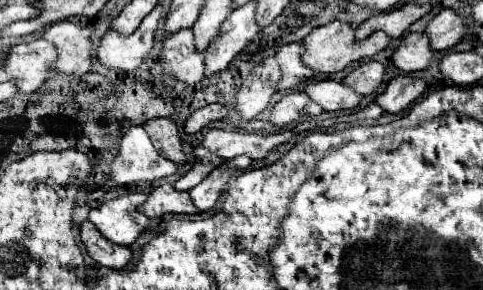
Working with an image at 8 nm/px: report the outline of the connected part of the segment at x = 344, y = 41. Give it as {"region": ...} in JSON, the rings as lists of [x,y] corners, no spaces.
{"region":[[[333,21],[333,23],[327,23],[323,27],[317,27],[313,29],[303,41],[301,45],[305,45],[305,53],[303,53],[303,63],[317,71],[317,73],[323,73],[323,75],[329,75],[329,73],[337,73],[337,71],[343,71],[345,67],[349,67],[351,63],[355,61],[361,61],[361,59],[369,59],[373,55],[377,55],[379,51],[383,51],[387,45],[391,43],[391,39],[385,35],[385,33],[373,33],[371,37],[367,37],[365,41],[355,41],[355,29],[349,25],[349,23],[341,23],[341,21]]]}

